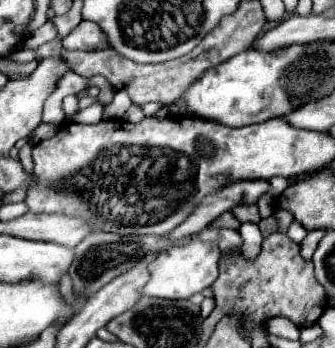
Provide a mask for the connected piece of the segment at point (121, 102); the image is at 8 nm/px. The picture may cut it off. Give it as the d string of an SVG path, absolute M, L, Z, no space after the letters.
M124 90L116 92L114 100L112 100L108 106L104 106L104 120L110 120L110 118L122 118L124 112L126 112L130 106L132 106L132 102L130 102L128 94L126 94Z

